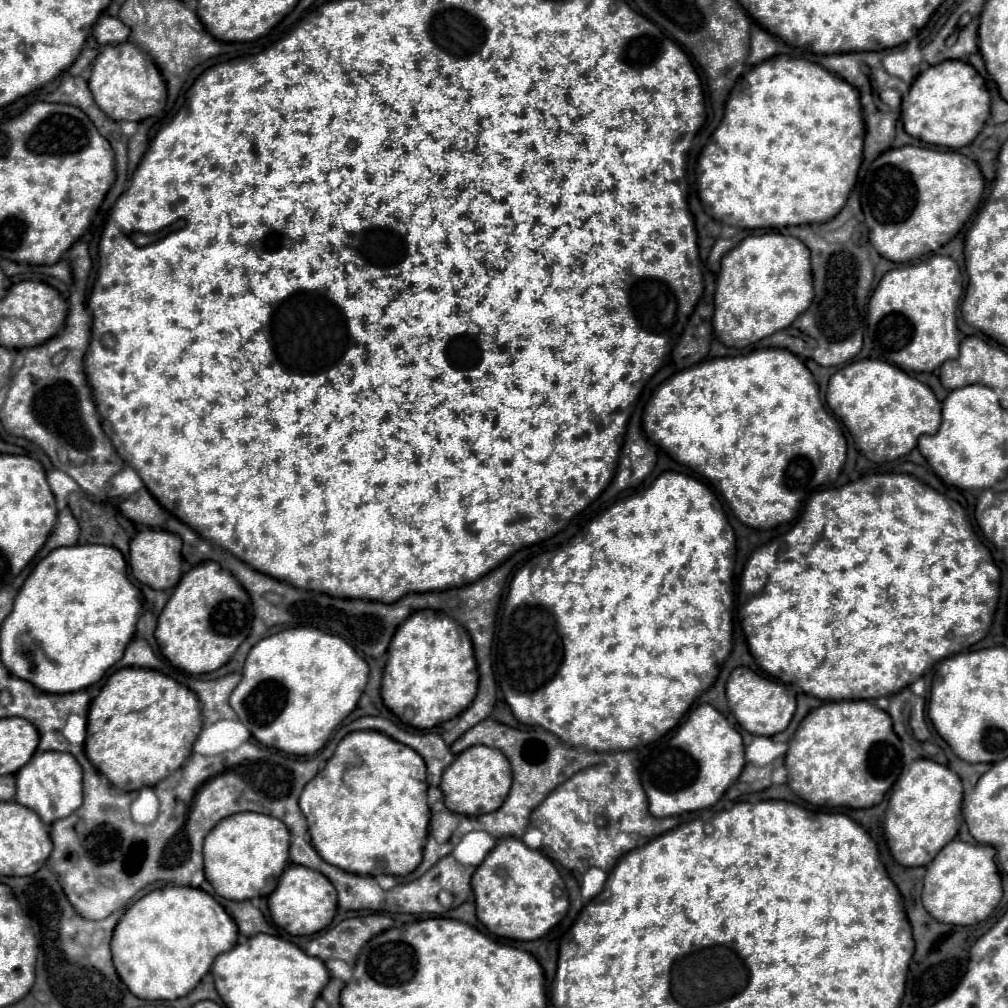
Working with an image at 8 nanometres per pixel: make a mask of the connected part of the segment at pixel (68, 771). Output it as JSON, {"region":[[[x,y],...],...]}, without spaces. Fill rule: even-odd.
{"region":[[[39,751],[35,753],[27,765],[17,771],[17,795],[15,801],[33,809],[47,825],[53,821],[71,815],[83,803],[81,789],[81,765],[75,761],[71,753],[61,751]]]}

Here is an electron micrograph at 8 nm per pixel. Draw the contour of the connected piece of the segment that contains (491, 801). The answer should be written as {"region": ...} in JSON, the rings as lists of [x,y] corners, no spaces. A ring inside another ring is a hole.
{"region":[[[473,745],[459,753],[455,761],[445,769],[441,779],[443,803],[453,813],[463,815],[483,815],[501,807],[511,789],[511,765],[507,757],[493,747]]]}

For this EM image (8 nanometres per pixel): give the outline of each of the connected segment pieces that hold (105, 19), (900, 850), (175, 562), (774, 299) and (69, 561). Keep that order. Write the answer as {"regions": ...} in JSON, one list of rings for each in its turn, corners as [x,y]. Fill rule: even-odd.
{"regions":[[[[101,15],[99,21],[93,25],[93,35],[99,45],[119,45],[127,41],[131,29],[117,17]]],[[[915,759],[905,767],[891,789],[885,813],[885,835],[891,855],[899,865],[921,867],[957,837],[961,823],[963,785],[957,773],[931,759]]],[[[141,529],[129,547],[131,575],[153,589],[171,589],[181,579],[181,537],[163,529]]],[[[765,233],[745,237],[723,261],[715,289],[715,337],[727,347],[745,347],[787,329],[813,299],[809,249],[795,237]]],[[[91,543],[53,549],[25,579],[13,611],[1,625],[1,661],[15,677],[29,681],[41,691],[71,693],[87,689],[123,657],[141,611],[141,591],[129,581],[127,563],[119,549]]]]}

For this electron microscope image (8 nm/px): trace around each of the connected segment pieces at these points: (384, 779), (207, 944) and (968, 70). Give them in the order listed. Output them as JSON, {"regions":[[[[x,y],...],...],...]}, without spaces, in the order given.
{"regions":[[[[353,731],[341,739],[325,769],[309,781],[301,793],[299,807],[307,817],[311,843],[319,857],[345,873],[357,875],[409,875],[421,863],[427,825],[431,819],[427,803],[427,769],[423,757],[411,747],[379,731]]],[[[193,887],[155,889],[133,903],[115,927],[111,951],[121,981],[145,1001],[173,1001],[195,989],[217,955],[237,945],[237,925],[205,891]]],[[[943,61],[927,67],[917,75],[907,99],[903,99],[903,125],[905,131],[929,145],[959,149],[969,145],[983,129],[989,117],[991,95],[983,77],[973,65],[963,61]]]]}

